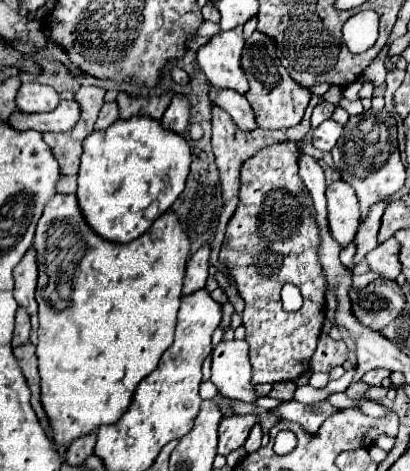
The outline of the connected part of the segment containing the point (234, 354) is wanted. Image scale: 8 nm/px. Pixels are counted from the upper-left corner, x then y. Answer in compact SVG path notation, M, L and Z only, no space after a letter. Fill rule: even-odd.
M221 341L213 349L211 381L223 397L255 403L255 385L251 383L251 363L247 357L249 345L245 341Z

